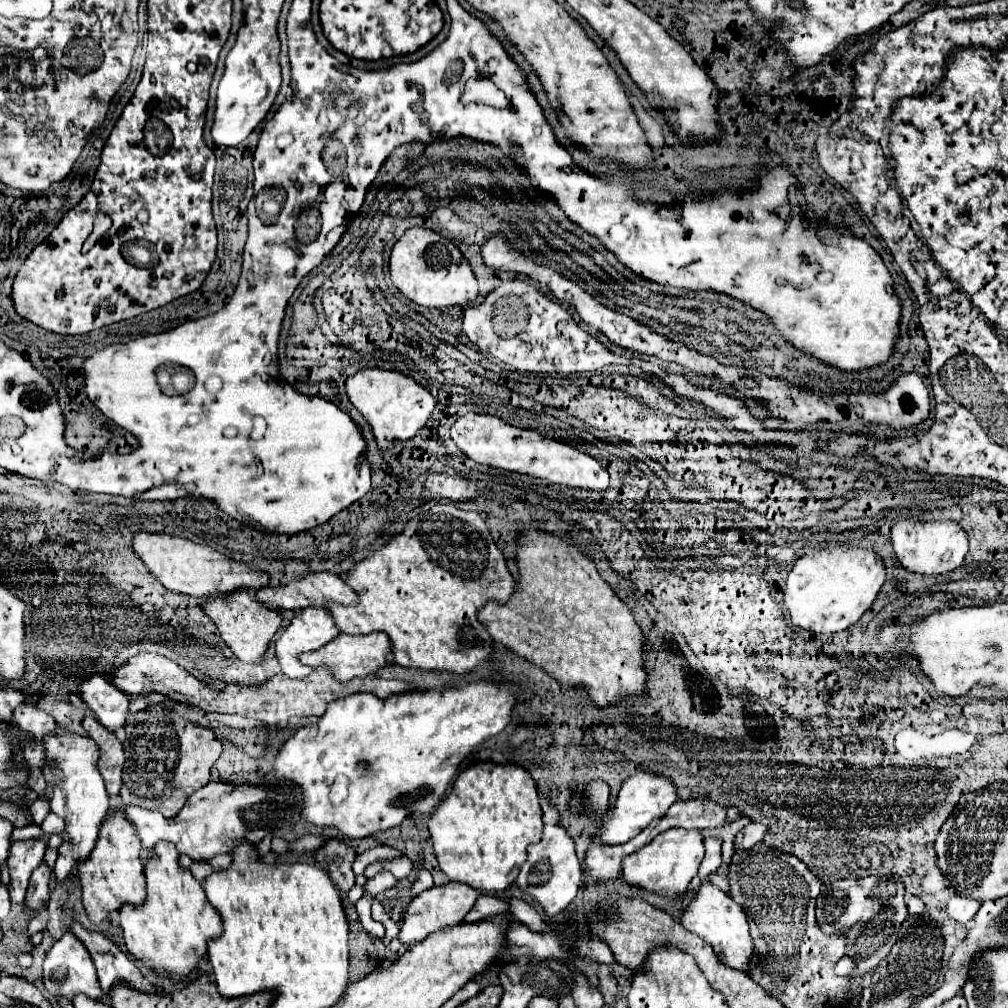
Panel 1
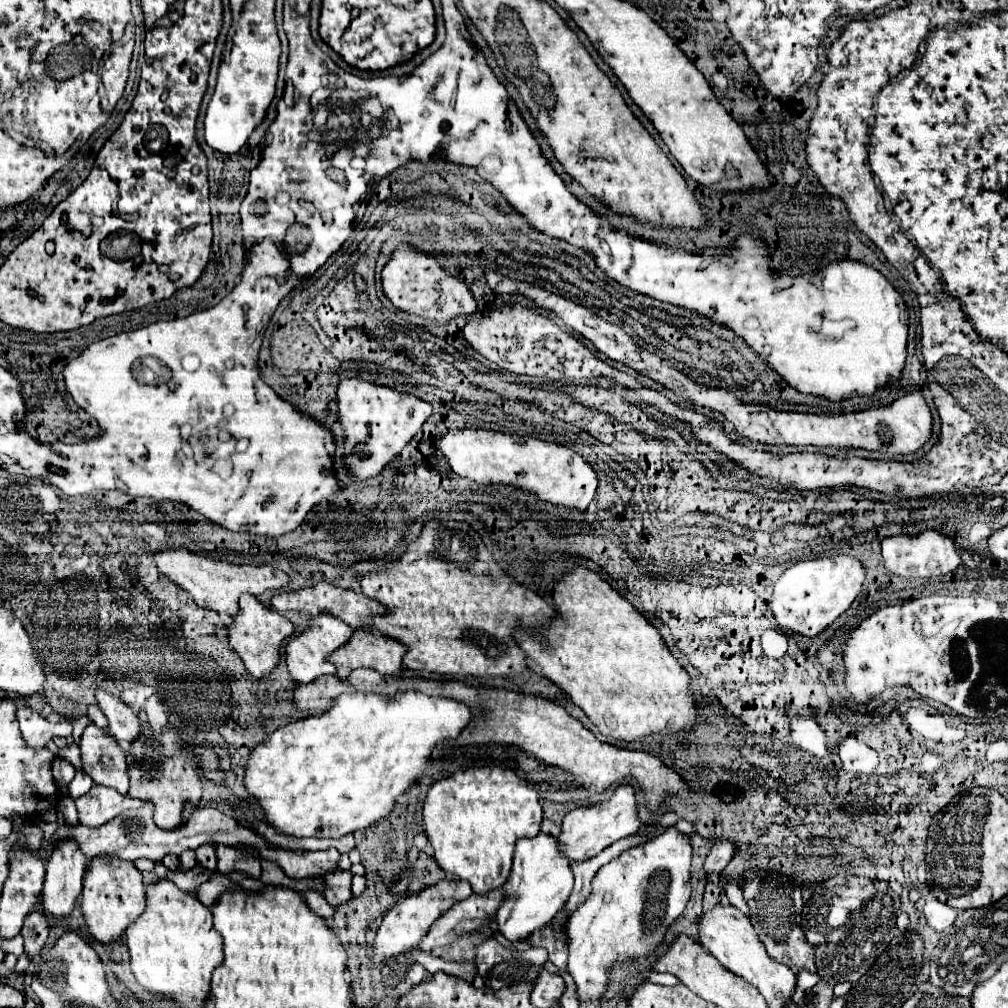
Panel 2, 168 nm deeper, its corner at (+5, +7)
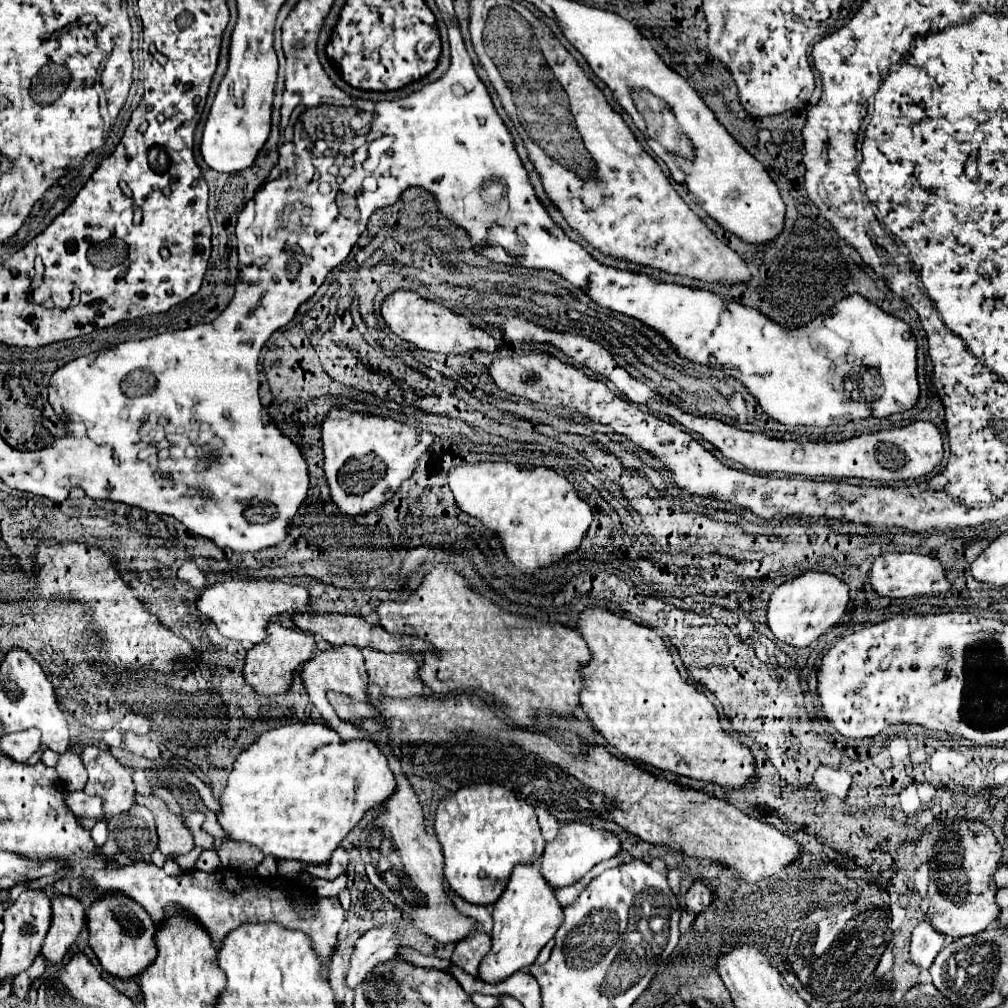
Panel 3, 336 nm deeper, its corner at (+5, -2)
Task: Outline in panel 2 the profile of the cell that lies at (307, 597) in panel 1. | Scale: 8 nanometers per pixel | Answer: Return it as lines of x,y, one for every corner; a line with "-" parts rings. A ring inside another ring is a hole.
319,582
315,586
307,586
307,588
293,590
293,592
279,592
271,598
271,606
277,612
287,612
287,610
297,610
297,612
307,612
307,614
331,612
333,616
337,616
345,624
355,626
355,628
363,628
363,630
369,630
369,616
385,612
385,608
377,600
367,598
363,592
357,592
353,588
341,588
341,586
329,584
329,582

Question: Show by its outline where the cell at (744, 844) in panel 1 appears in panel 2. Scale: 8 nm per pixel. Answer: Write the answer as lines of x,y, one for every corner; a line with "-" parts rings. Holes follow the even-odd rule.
729,838
717,840
715,846
711,848
707,860
705,860
705,870
707,870
707,874
709,874
709,872
717,872
717,874
719,874
719,872
729,864
729,860
731,860
733,854
735,854
735,850
737,850
737,844
735,844
733,840
729,840

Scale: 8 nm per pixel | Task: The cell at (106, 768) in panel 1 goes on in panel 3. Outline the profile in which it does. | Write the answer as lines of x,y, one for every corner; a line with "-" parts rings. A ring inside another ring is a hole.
85,747
81,757
85,769
89,771
85,793
103,799
105,819
129,811
129,807
135,803
135,785
129,769
123,767
109,751
97,747

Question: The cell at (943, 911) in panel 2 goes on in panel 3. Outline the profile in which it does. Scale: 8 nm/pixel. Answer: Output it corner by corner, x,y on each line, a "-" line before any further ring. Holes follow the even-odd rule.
921,921
913,929
911,947
909,947
909,955
911,955
913,965
917,965
919,969
929,969
933,959
937,957
937,953
943,949
945,941
949,941
949,937
937,935
933,931
933,927
929,927
927,921

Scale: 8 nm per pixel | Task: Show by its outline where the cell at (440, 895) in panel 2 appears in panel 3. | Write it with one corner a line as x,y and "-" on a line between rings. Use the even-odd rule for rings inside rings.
387,925
387,927
371,929
357,939
347,971
349,989
355,989
377,963
395,957
395,951
399,949
399,939
395,937
395,933
397,933
395,925

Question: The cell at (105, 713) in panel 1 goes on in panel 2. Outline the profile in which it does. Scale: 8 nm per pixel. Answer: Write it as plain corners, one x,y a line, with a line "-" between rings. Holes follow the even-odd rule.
97,688
95,698
97,698
97,706
109,720
109,732
115,736
115,740
119,744
121,742
131,744
141,732
137,714
119,696
113,696
103,688

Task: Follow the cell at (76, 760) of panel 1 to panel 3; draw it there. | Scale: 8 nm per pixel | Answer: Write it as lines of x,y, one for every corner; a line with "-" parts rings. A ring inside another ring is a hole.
57,895
57,899
53,899
53,923
49,935
45,937
45,947
41,949
45,961
51,965
61,963
83,927
85,907
81,907
77,899
65,899
65,895

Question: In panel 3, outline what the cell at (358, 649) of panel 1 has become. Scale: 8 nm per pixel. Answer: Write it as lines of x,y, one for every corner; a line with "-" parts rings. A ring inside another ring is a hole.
363,649
367,673
369,673
369,695
377,707
383,697
423,697
425,683
419,679
419,661
409,653
381,653

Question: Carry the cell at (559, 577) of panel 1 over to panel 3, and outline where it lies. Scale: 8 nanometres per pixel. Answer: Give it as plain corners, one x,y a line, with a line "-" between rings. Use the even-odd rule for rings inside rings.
587,609
579,617
579,631
593,655
591,663
581,669
587,681
581,693
581,707
609,745
631,761
729,789
743,789
749,781
757,779
757,765
751,749
721,727
715,705
679,675
669,649
655,629
637,625
605,609

